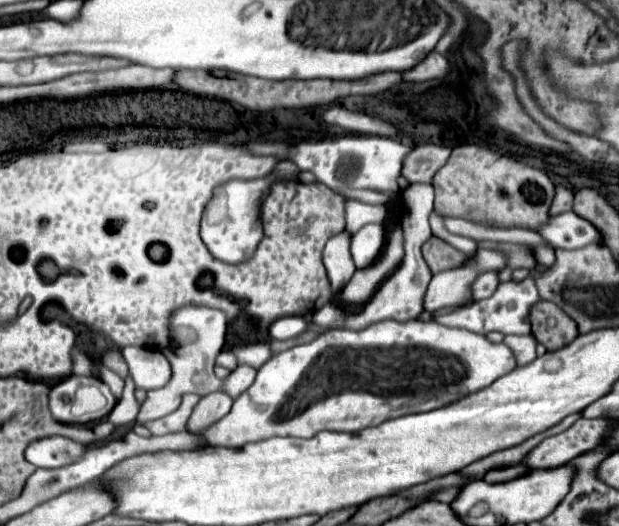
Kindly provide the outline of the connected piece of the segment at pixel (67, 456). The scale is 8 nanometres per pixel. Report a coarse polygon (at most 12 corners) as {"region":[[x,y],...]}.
{"region":[[56,435],[32,441],[25,458],[58,469],[84,455],[86,445]]}

